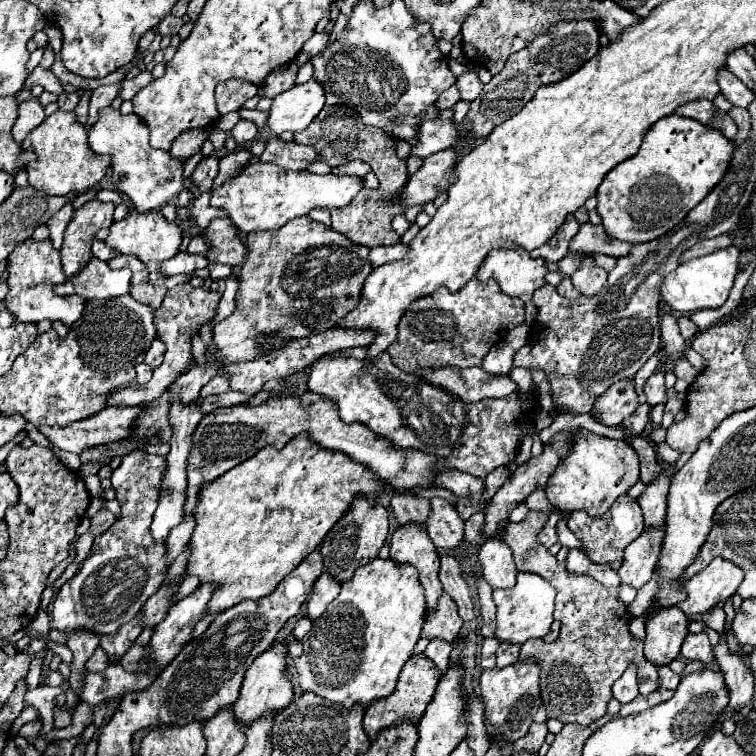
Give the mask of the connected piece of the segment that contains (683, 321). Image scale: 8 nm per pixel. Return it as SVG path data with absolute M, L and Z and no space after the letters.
M680 317L678 319L678 325L681 335L686 340L692 339L697 333L697 330L699 332L699 328L688 317Z

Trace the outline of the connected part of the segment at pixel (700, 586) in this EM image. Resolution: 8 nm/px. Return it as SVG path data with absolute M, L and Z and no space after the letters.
M715 557L703 571L685 581L687 599L679 603L685 615L699 615L715 607L719 601L735 595L743 581L743 569L735 563Z

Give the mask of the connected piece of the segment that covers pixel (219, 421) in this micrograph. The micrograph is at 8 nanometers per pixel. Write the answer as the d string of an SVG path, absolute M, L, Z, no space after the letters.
M307 391L307 395L301 397L281 397L281 399L265 399L261 405L247 407L247 405L235 405L231 409L215 409L213 413L205 415L191 437L191 449L187 457L187 499L183 505L183 521L169 533L167 537L167 561L173 563L173 559L185 549L187 541L193 535L195 529L195 505L199 501L199 491L205 483L215 481L235 465L247 461L253 457L259 449L265 445L273 445L281 449L287 445L293 437L301 433L309 433L313 441L323 445L325 449L335 449L347 453L351 459L371 467L381 475L381 479L389 481L395 489L409 489L409 487L433 487L441 485L449 491L453 491L459 499L457 513L463 521L467 521L473 513L479 513L487 507L487 501L481 501L481 495L485 491L485 481L475 479L473 475L463 475L459 471L431 471L435 467L437 455L421 455L419 451L407 451L395 445L389 445L383 437L375 435L369 427L363 427L361 423L343 423L333 407L331 401L323 399L321 395L315 395Z

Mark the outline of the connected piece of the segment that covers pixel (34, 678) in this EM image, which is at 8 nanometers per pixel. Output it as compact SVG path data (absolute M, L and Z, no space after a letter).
M35 657L29 667L28 675L26 676L26 683L28 690L38 687L40 676L42 674L42 664L44 659L40 657Z

